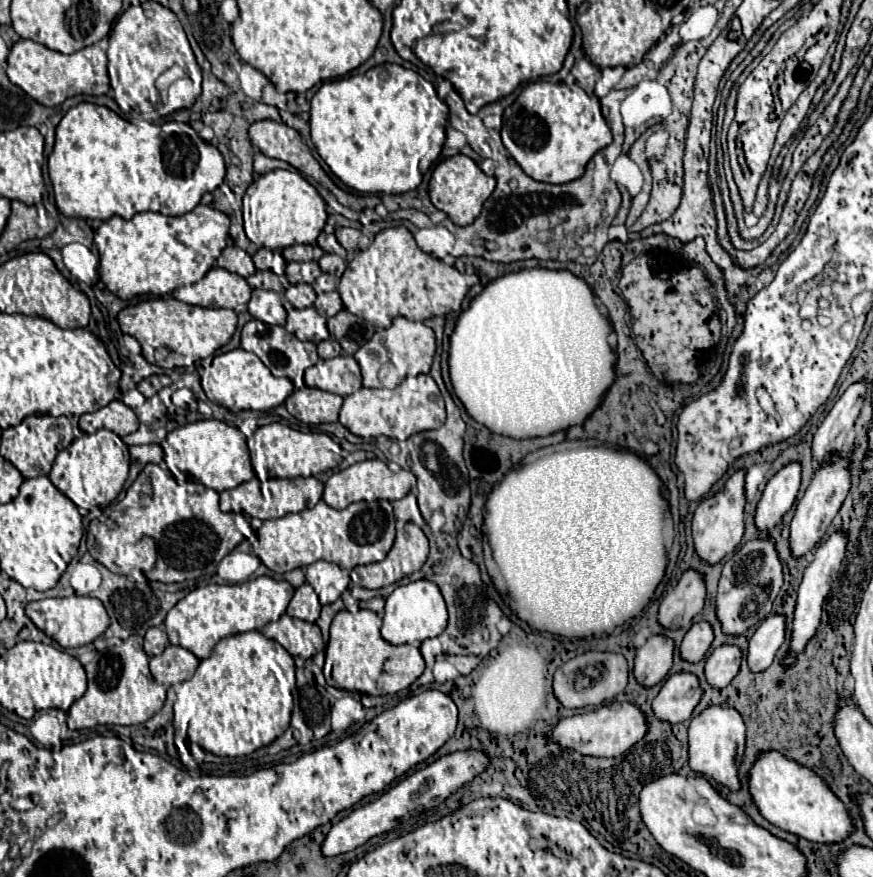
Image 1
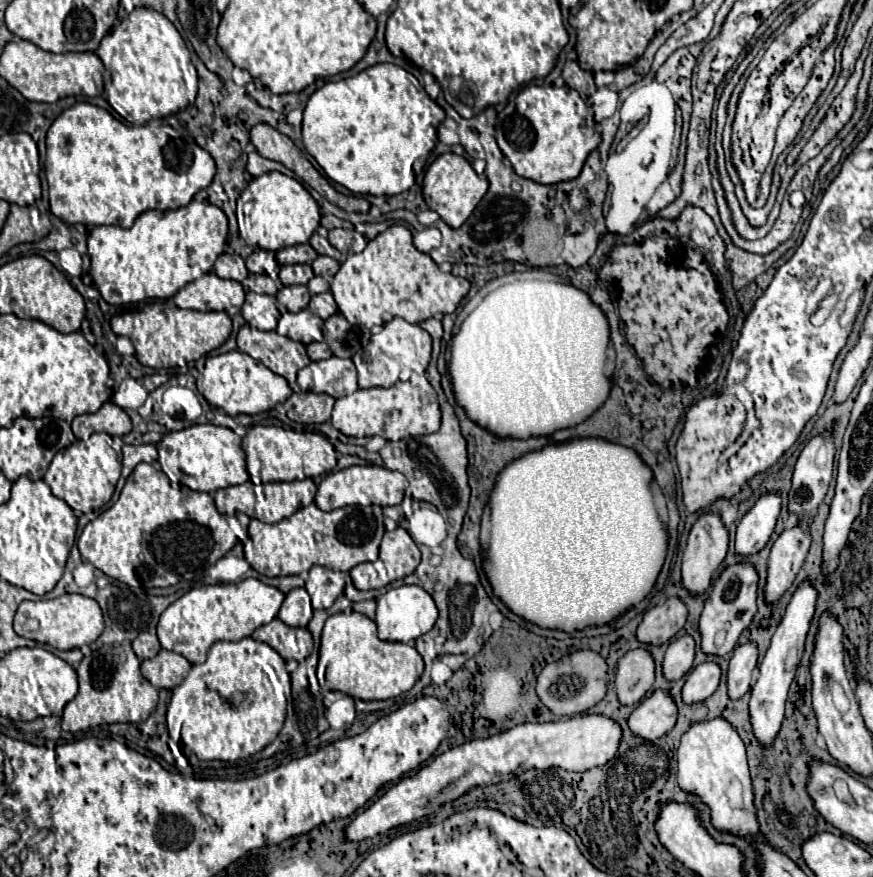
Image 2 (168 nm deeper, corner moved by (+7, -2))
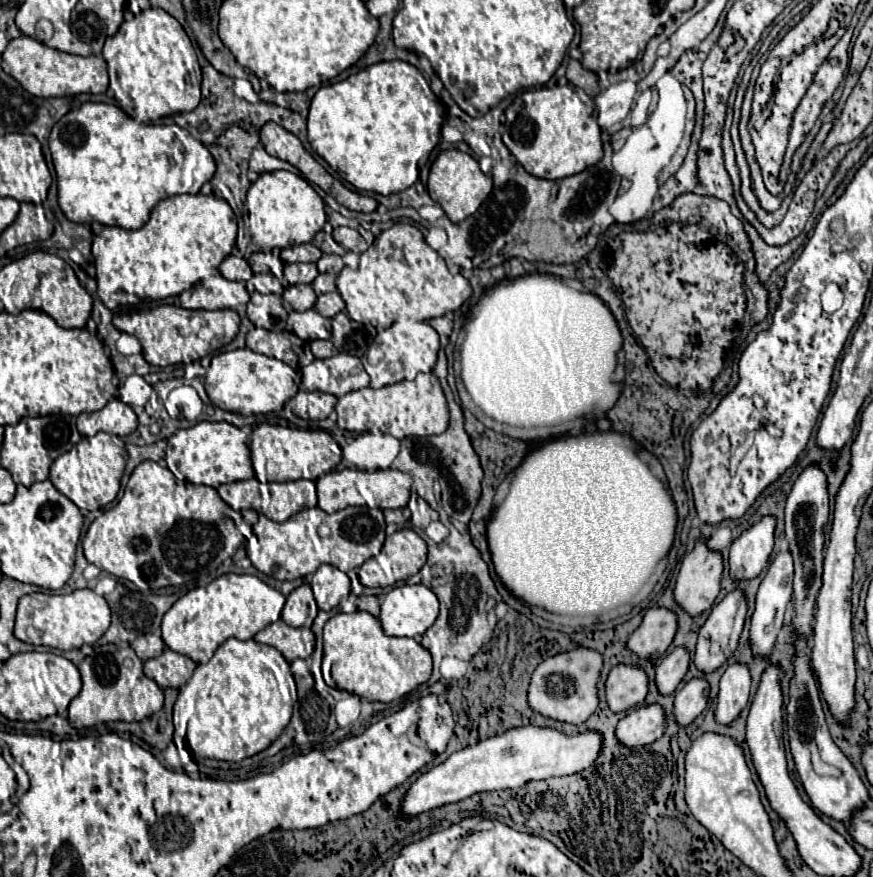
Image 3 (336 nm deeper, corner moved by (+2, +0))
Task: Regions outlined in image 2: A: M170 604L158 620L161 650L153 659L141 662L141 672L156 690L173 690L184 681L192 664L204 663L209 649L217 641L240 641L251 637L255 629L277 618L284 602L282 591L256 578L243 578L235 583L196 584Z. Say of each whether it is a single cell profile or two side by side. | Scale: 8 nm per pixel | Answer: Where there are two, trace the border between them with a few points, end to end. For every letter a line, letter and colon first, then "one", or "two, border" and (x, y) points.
A: two, border (161, 649), (165, 648), (177, 652), (191, 664)

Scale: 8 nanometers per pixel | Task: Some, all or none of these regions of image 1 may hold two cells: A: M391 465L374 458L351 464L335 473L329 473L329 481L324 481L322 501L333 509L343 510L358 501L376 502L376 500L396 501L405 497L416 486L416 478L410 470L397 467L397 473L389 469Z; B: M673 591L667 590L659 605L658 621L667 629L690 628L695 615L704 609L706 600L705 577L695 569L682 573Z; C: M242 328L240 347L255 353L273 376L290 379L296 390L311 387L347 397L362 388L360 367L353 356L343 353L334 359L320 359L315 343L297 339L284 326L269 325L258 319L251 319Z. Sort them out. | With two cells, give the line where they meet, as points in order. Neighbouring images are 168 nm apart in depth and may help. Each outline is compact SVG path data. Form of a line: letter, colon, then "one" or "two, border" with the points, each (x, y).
A: one
B: one
C: two, border (320, 359), (313, 366), (309, 366), (302, 374), (303, 382), (306, 386)

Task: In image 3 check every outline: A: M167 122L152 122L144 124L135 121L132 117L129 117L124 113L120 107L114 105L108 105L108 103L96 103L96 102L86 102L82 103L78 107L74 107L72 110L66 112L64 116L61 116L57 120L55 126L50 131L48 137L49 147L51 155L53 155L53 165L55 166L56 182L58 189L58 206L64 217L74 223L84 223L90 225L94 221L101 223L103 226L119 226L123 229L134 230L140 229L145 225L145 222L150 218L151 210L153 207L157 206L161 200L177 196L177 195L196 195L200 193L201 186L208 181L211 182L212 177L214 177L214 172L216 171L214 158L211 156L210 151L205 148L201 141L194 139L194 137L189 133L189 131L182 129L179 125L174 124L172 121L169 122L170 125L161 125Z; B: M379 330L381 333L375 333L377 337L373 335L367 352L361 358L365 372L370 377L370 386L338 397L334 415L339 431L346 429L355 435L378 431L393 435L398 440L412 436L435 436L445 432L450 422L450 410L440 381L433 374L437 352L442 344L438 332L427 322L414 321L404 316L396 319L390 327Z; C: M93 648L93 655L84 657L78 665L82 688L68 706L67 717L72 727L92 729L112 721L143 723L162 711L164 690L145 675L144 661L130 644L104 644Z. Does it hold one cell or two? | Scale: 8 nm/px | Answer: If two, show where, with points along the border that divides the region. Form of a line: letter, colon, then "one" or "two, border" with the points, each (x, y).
A: one
B: two, border (432, 372), (421, 372), (411, 380), (400, 380), (378, 388), (370, 386)
C: one

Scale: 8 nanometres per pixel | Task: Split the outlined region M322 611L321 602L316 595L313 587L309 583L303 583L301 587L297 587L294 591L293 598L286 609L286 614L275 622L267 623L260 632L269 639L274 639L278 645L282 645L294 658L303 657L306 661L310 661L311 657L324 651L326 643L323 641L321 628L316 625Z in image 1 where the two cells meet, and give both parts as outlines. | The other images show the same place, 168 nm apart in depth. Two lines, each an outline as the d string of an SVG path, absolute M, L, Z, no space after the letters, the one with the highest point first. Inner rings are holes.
M305 582L301 587L295 589L293 598L287 606L286 614L308 621L308 623L316 623L321 611L322 606L318 596L313 587Z
M287 614L275 622L267 623L260 632L282 645L294 658L303 657L308 662L316 653L326 649L321 628L316 623L308 623Z

